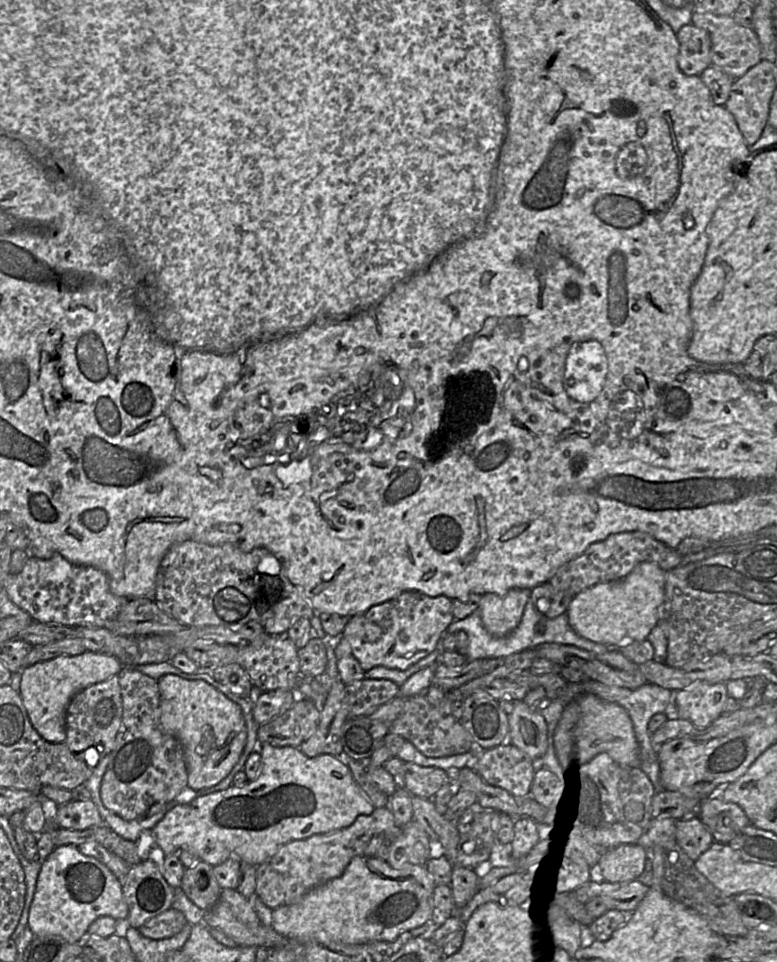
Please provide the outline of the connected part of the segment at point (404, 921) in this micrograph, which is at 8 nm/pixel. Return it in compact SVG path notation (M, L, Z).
M355 856L340 877L311 889L296 904L273 910L272 927L301 944L394 941L401 934L432 921L435 887L425 866L394 869L375 857Z

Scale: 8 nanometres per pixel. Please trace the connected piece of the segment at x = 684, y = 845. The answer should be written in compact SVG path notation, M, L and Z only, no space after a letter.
M697 815L677 821L677 845L693 861L696 861L714 843L712 834Z

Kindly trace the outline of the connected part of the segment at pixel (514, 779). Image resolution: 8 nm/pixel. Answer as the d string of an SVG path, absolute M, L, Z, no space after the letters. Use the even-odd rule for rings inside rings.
M503 743L485 750L478 759L473 759L472 769L489 785L502 788L514 796L526 796L530 793L537 764L531 758L510 743Z

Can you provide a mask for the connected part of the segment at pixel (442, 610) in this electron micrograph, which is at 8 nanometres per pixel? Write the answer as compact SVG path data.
M404 591L392 600L372 606L365 613L349 618L342 637L350 644L353 656L365 672L376 666L406 670L436 648L441 635L454 620L452 603L453 600L443 595L431 597L419 591Z

